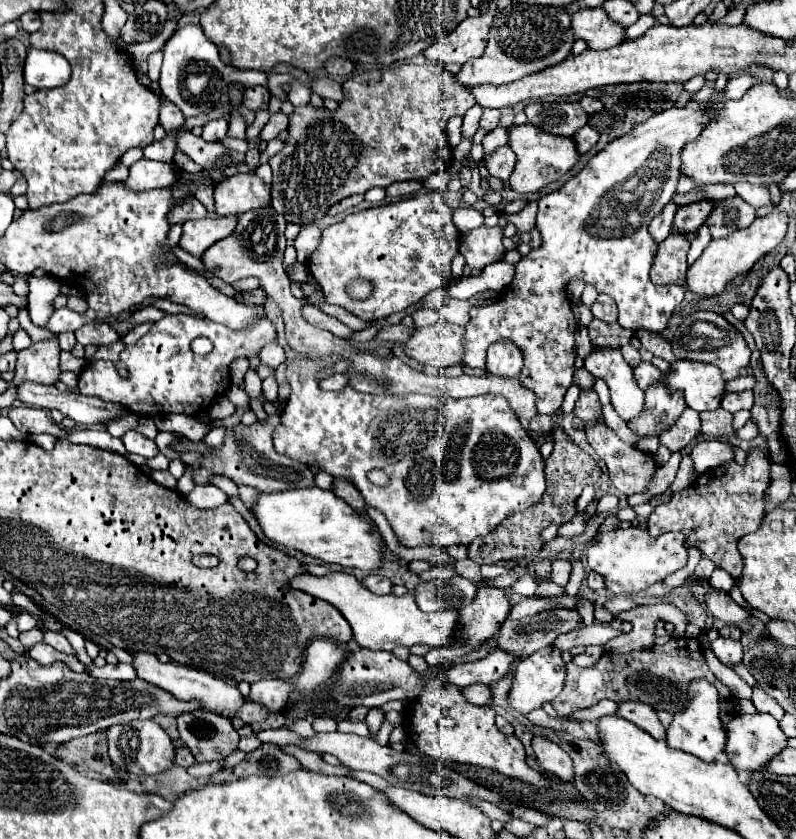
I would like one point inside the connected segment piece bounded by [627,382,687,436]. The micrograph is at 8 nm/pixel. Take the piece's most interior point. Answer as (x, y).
(661, 411)

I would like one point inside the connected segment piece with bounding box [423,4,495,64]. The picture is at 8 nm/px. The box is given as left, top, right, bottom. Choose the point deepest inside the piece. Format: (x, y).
(468, 40)

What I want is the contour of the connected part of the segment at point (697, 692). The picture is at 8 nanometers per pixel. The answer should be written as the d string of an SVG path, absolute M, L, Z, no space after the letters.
M705 678L693 680L689 684L689 704L673 714L673 722L667 728L667 746L693 754L705 762L713 762L719 752L725 750L725 728L719 720L719 702L717 702L717 688L709 684Z

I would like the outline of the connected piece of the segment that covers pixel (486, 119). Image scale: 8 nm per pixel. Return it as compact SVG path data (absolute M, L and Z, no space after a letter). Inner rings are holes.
M485 108L485 110L483 110L483 116L481 116L481 120L479 120L479 128L481 128L483 132L491 132L491 130L495 130L497 122L499 122L499 110L489 110L489 108Z

